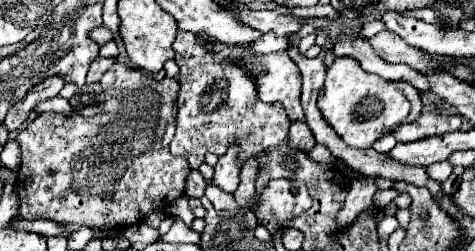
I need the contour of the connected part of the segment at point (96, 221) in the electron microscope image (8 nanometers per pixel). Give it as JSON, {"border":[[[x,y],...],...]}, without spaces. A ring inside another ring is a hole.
{"border":[[[115,63],[109,71],[105,71],[105,75],[101,77],[101,87],[105,91],[105,105],[103,111],[95,117],[81,117],[81,115],[59,115],[59,113],[41,113],[33,123],[29,123],[17,137],[19,145],[21,145],[21,157],[23,163],[19,167],[17,173],[17,193],[21,199],[21,207],[19,207],[19,215],[17,219],[27,219],[27,221],[35,221],[35,219],[49,219],[55,223],[75,223],[75,225],[83,225],[83,227],[97,227],[97,229],[125,229],[129,225],[141,223],[145,221],[145,217],[155,211],[155,209],[169,209],[177,197],[181,197],[185,193],[185,181],[189,175],[189,163],[183,157],[173,157],[169,153],[169,143],[175,135],[175,117],[177,117],[177,95],[179,95],[179,81],[165,77],[161,81],[155,81],[151,75],[143,73],[143,71],[135,71],[129,69],[121,63]]]}

